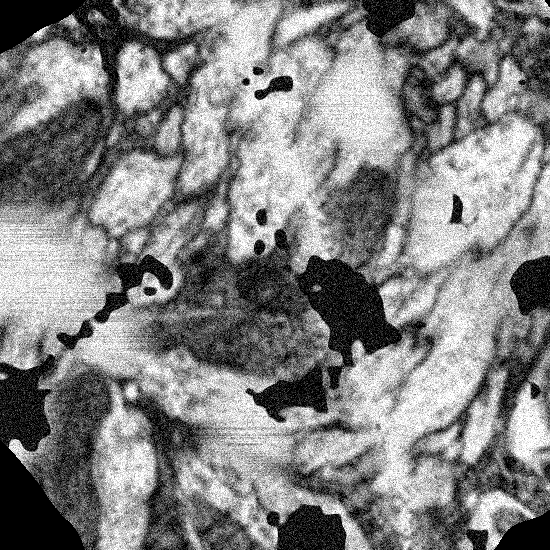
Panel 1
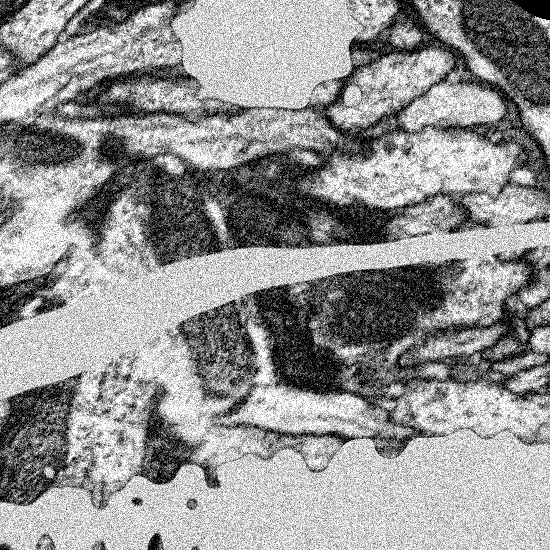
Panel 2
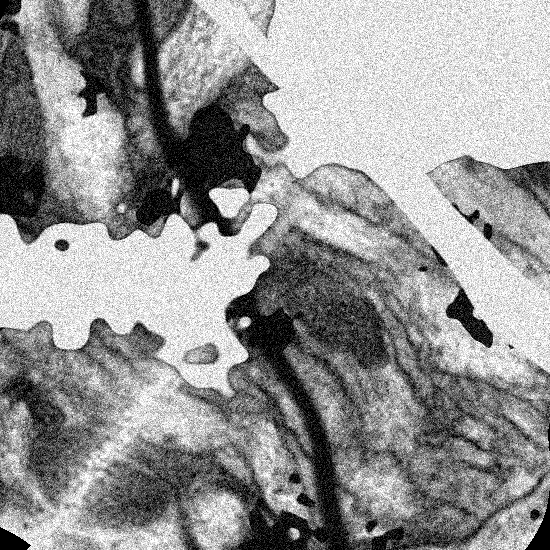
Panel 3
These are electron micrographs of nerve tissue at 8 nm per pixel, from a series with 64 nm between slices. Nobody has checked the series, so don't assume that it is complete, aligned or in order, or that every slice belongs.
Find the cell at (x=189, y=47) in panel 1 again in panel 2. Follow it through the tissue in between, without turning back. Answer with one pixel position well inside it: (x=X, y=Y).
(x=408, y=36)

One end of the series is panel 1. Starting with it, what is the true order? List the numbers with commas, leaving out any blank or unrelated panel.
1, 3, 2

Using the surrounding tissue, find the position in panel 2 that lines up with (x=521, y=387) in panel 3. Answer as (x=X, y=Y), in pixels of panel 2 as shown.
(x=544, y=406)

